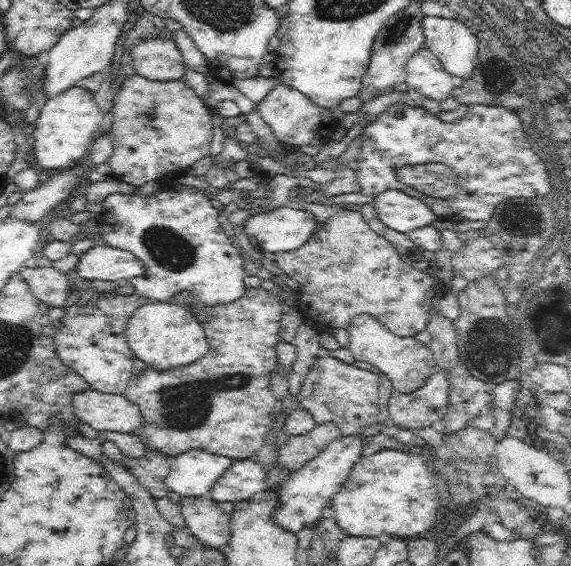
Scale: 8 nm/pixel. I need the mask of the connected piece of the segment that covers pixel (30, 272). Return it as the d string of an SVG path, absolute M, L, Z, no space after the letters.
M26 265L19 275L29 284L31 294L50 307L65 306L69 294L69 284L66 273L54 267L39 267Z

